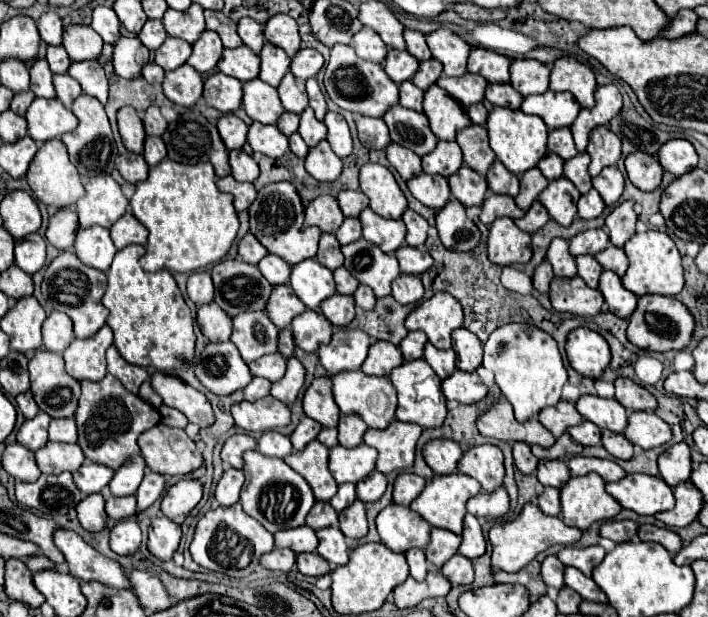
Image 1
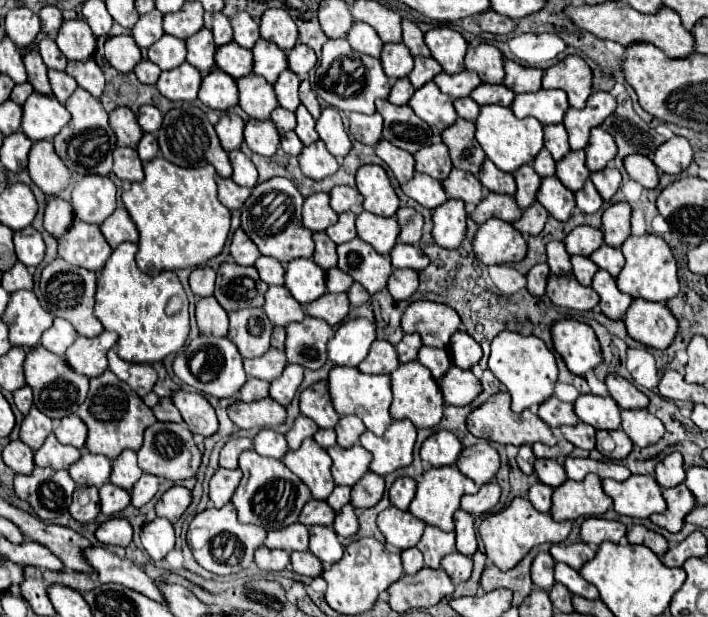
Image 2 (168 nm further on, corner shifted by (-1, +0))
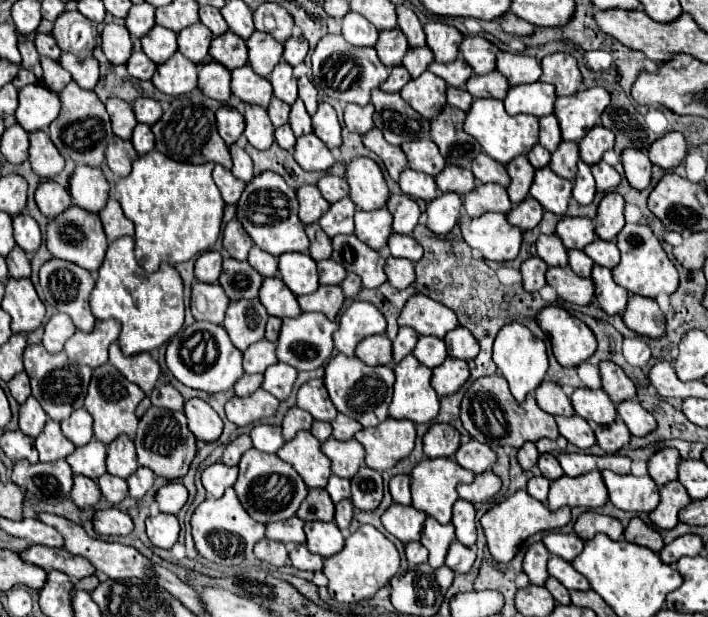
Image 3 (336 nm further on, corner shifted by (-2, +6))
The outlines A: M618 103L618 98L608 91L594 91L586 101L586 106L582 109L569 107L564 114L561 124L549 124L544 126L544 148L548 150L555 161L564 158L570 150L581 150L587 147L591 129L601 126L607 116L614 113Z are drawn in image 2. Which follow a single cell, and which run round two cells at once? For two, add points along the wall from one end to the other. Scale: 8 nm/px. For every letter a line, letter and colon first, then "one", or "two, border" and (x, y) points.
A: two, border (561, 124), (565, 127), (567, 142), (571, 149)

